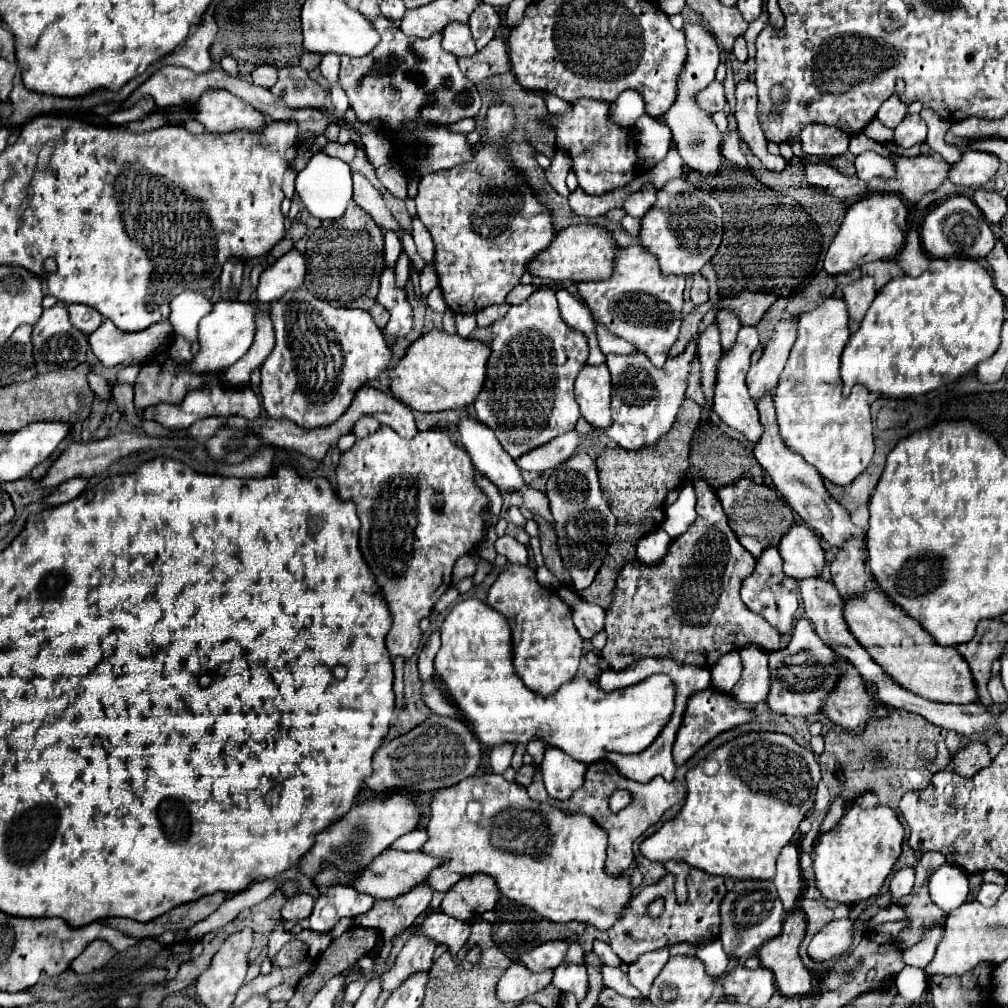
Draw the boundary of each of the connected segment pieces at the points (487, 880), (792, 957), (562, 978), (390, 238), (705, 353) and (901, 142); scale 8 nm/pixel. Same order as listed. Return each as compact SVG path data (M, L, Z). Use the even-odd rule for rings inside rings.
M479 873L479 875L471 875L469 879L461 879L461 883L457 883L453 889L449 889L441 903L441 911L459 921L473 921L473 919L479 919L485 911L491 911L499 899L501 899L501 893L499 893L495 879Z
M795 909L787 915L787 919L783 923L781 935L773 937L769 943L761 945L761 949L759 949L761 965L765 965L767 969L773 971L778 989L784 996L794 997L800 995L801 997L805 997L805 995L811 995L811 977L813 983L813 976L804 967L801 957L797 953L799 951L799 943L801 943L806 933L806 926L807 922L804 913L799 909Z
M561 963L559 967L553 969L553 981L557 989L563 993L575 993L577 999L585 999L587 989L589 989L589 979L587 979L587 969L583 963Z
M387 231L385 233L385 267L387 269L393 269L397 265L401 251L403 251L403 247L401 247L399 237L393 231Z
M709 325L701 337L699 337L699 343L697 343L697 351L699 351L699 361L703 365L703 391L705 391L705 397L711 405L711 399L713 399L713 383L715 383L715 367L717 367L717 359L721 359L723 355L723 349L721 349L721 343L719 343L719 331L717 331L717 325Z
M907 115L893 131L893 143L907 149L923 143L927 137L927 125L919 115Z

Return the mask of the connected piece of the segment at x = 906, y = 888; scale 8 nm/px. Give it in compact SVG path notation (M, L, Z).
M901 869L893 875L891 879L891 903L893 905L899 905L899 901L911 893L913 889L913 881L915 881L915 871L913 869Z

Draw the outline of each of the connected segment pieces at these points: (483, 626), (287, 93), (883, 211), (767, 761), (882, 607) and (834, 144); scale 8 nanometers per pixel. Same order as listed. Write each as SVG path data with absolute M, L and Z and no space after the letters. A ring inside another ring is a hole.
M465 599L457 603L451 609L451 613L445 617L441 631L443 631L441 633L443 645L435 659L435 671L441 683L445 683L461 715L465 717L465 723L471 727L471 731L477 735L477 739L483 745L489 745L489 747L497 747L503 743L527 745L531 739L541 739L549 747L561 749L575 761L589 765L605 759L607 753L633 755L633 753L645 751L657 739L657 735L673 715L677 691L673 681L667 675L651 675L631 687L623 687L615 691L603 691L597 681L575 677L569 683L563 683L555 695L541 697L533 693L529 687L525 687L525 683L515 673L511 627L507 619L479 599Z
M285 67L279 71L279 81L271 89L273 95L285 99L291 107L315 107L321 109L325 105L327 91L321 89L319 83L309 79L309 73L301 67Z
M881 193L869 195L867 199L861 199L849 207L839 233L829 245L823 269L827 271L827 275L833 277L851 273L853 269L859 269L861 265L877 259L893 259L893 255L897 255L897 251L905 243L905 231L907 231L905 203L901 203L897 195L881 195Z
M745 733L715 749L687 773L687 799L683 809L641 843L641 853L651 861L685 861L705 873L731 879L773 879L781 849L791 841L799 823L813 809L819 779L821 771L815 755L811 749L797 745L793 737L783 733ZM716 764L717 774L707 775L704 768Z
M867 589L863 595L845 599L843 617L849 631L867 649L873 661L879 663L883 671L905 689L943 703L975 701L977 689L973 685L969 665L965 663L965 659L961 659L957 649L939 645L933 635L921 627L921 623L911 619L877 589Z
M807 125L799 135L799 143L801 149L811 157L835 159L847 151L849 135L827 125Z

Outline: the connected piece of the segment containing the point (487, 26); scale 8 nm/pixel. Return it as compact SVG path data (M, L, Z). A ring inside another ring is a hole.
M481 3L481 5L473 11L473 15L471 15L471 19L469 19L469 27L471 27L473 39L475 39L475 43L477 43L477 51L481 51L481 49L495 37L497 29L501 27L501 19L499 19L495 7Z

